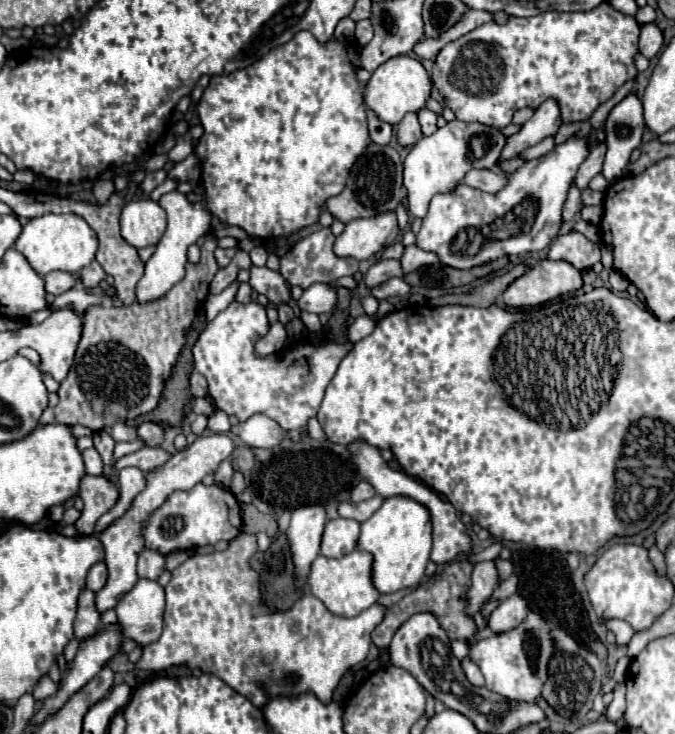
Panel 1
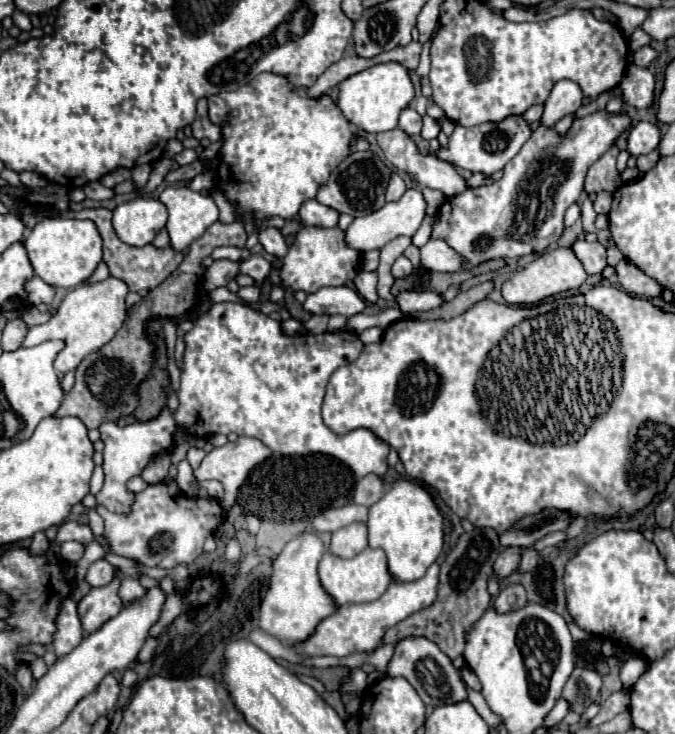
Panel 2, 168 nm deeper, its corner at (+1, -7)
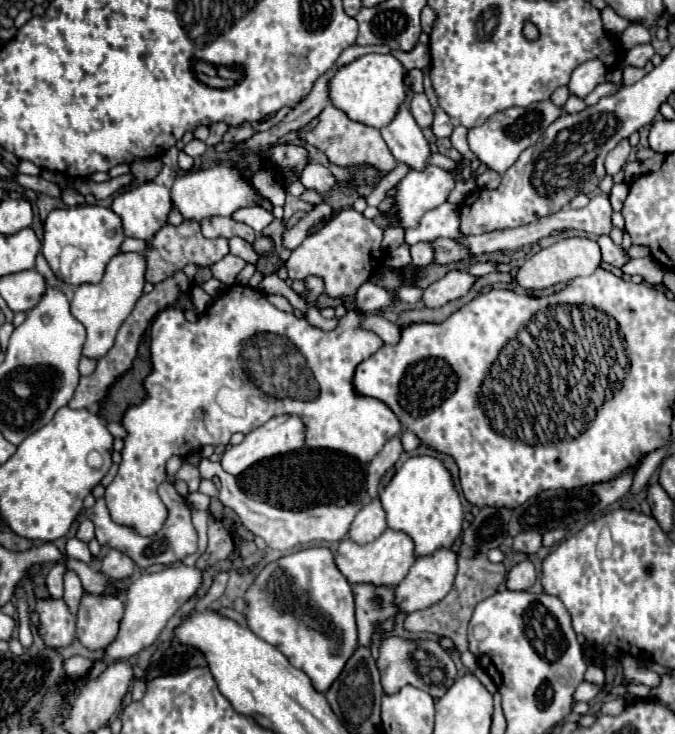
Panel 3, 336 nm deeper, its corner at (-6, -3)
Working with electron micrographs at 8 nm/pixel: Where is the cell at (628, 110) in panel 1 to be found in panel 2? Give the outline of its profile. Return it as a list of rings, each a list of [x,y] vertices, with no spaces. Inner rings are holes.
[[[637,122],[635,126],[629,128],[629,136],[627,136],[627,152],[631,156],[641,156],[641,154],[649,154],[651,150],[655,150],[659,146],[659,130],[653,128],[653,124],[649,122]]]

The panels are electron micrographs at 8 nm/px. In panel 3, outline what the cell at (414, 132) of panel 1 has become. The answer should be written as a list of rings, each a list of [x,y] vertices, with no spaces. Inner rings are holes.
[[[424,92],[422,94],[414,94],[412,104],[410,104],[410,112],[412,112],[412,116],[414,116],[414,120],[418,122],[420,128],[426,128],[426,126],[432,124],[434,114],[432,114],[430,102],[428,102],[428,98],[426,98]]]

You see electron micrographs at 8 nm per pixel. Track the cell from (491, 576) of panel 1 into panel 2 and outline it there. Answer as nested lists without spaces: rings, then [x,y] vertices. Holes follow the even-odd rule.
[[[505,548],[505,550],[497,556],[497,560],[495,560],[495,564],[493,564],[491,578],[495,578],[497,582],[501,582],[501,580],[507,578],[511,572],[515,572],[515,568],[519,566],[519,560],[521,560],[519,548]]]

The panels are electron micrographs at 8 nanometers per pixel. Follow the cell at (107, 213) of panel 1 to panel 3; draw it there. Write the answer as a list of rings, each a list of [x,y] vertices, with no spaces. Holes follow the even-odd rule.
[[[184,220],[178,226],[166,224],[162,226],[156,236],[150,240],[146,248],[146,258],[148,258],[148,270],[146,270],[146,280],[152,284],[158,284],[172,276],[174,272],[182,270],[186,264],[196,264],[200,268],[208,268],[222,260],[228,254],[228,240],[226,238],[204,238],[200,232],[200,224],[196,220]]]

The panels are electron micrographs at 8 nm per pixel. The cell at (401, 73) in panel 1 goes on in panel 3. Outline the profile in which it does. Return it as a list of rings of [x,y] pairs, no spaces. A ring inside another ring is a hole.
[[[364,54],[350,64],[340,66],[334,76],[330,78],[330,102],[342,110],[350,120],[362,122],[366,126],[384,128],[396,116],[400,104],[406,98],[406,84],[404,84],[406,70],[392,54]]]

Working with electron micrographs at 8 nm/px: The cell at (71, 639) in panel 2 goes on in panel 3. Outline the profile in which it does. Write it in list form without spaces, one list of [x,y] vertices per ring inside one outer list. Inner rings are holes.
[[[36,600],[34,612],[38,614],[38,634],[50,648],[64,648],[74,640],[76,616],[70,614],[64,600]]]

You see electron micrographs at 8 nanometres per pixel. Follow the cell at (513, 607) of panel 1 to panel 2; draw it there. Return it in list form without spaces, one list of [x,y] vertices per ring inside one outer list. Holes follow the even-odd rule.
[[[509,586],[509,588],[501,590],[501,594],[495,598],[493,608],[499,614],[507,614],[507,612],[521,610],[525,604],[527,604],[525,588],[523,586]]]

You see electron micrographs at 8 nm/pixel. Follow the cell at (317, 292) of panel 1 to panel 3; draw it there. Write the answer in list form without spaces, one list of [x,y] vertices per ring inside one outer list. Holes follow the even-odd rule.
[[[368,282],[360,286],[360,292],[356,292],[356,308],[360,312],[376,312],[390,308],[396,302],[396,294],[388,292],[386,288]]]

